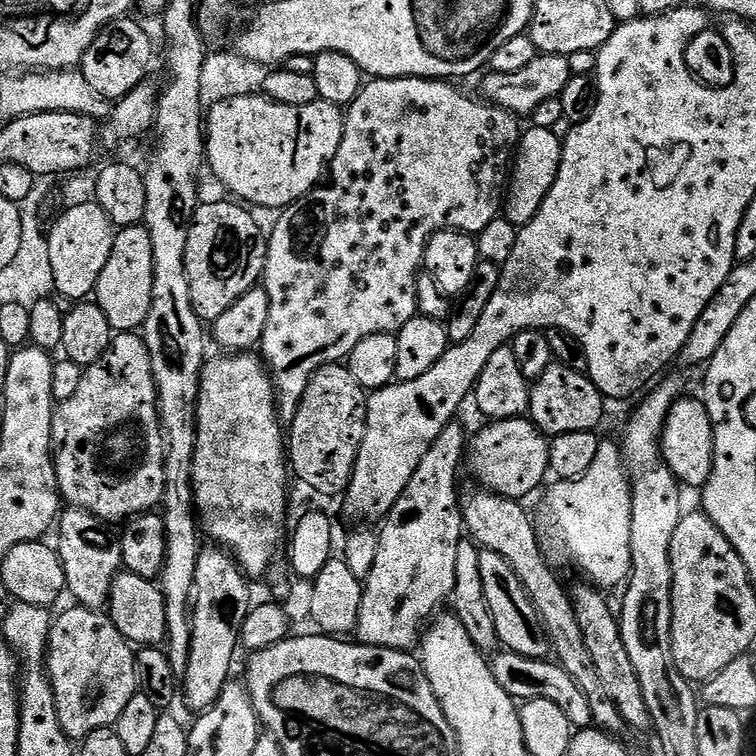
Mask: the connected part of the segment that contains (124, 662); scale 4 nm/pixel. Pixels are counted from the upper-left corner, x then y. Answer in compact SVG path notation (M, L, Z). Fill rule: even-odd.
M71 607L53 619L46 667L61 730L72 742L82 742L98 730L112 728L126 710L126 702L137 695L136 652L107 611Z

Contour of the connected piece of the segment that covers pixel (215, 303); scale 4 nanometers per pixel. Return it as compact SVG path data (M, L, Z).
M220 200L217 204L201 203L197 207L196 212L192 215L192 222L188 226L188 237L186 238L186 278L190 286L190 302L194 306L194 310L198 314L198 318L202 322L214 322L218 318L222 318L222 314L226 314L226 310L230 310L230 306L234 306L234 302L238 302L238 298L242 298L242 294L246 294L251 288L257 287L261 283L264 275L264 263L268 257L268 241L266 239L266 232L260 229L260 224L247 212L247 207L241 206L239 203L231 202L227 204L226 201Z

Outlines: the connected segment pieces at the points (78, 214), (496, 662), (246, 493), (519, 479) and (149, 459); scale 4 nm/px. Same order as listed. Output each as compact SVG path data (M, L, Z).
M95 202L65 207L62 212L56 225L47 229L53 285L68 302L80 302L95 293L98 278L102 270L106 270L106 262L110 262L110 250L116 241L117 229Z
M507 650L497 651L491 657L490 663L496 679L496 687L500 692L510 694L517 702L525 700L554 702L554 706L558 706L558 710L562 710L562 714L566 714L573 729L593 727L590 702L586 702L586 694L582 694L582 690L578 690L578 682L574 682L574 678L570 674L566 674L562 665L548 658L535 660Z
M248 350L216 355L220 356L213 360L212 357L205 359L204 369L200 372L200 393L196 407L197 442L192 462L192 499L203 535L207 539L209 536L212 539L209 541L227 550L245 576L263 577L273 567L272 559L276 551L285 547L286 533L290 528L290 464L286 459L286 432L278 415L278 393L259 355Z
M519 418L512 420L498 420L495 422L485 423L485 428L481 430L480 433L477 434L476 437L471 437L470 443L466 448L466 464L467 467L472 467L472 472L476 475L476 480L481 489L487 490L489 492L496 492L500 496L509 496L511 500L523 501L525 499L524 496L528 496L532 491L535 490L536 487L539 486L540 483L543 485L545 483L544 475L547 477L549 475L550 469L548 466L548 446L550 443L549 437L545 436L543 432L540 431L539 428L536 427L535 424L532 423L531 419L528 418Z
M130 332L113 335L112 345L102 358L84 368L84 377L78 382L74 394L70 394L66 402L55 405L52 413L52 461L63 503L86 510L109 525L143 516L163 501L164 435L156 409L156 383L150 354L139 335Z

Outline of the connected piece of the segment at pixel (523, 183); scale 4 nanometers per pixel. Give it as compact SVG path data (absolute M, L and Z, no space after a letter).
M529 127L520 137L516 146L514 159L510 165L510 179L506 184L506 195L502 201L503 219L511 224L523 226L538 214L542 202L546 202L546 194L550 194L550 186L558 178L558 170L562 162L564 146L561 137L551 128Z

